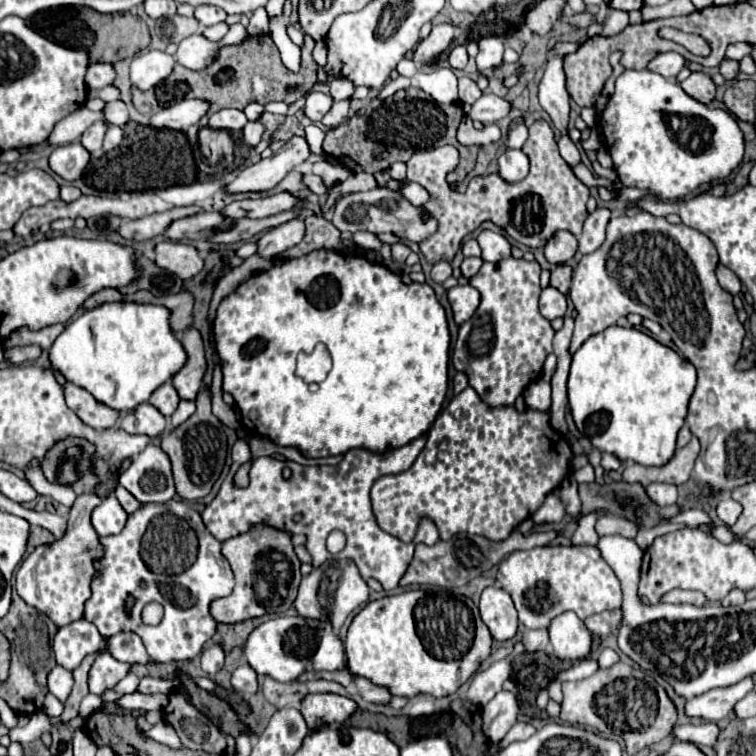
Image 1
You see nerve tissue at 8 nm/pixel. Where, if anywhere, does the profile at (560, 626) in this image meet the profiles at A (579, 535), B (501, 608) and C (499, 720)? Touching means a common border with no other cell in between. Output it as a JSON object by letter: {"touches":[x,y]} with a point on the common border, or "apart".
{"A":"apart","B":"apart","C":"apart"}

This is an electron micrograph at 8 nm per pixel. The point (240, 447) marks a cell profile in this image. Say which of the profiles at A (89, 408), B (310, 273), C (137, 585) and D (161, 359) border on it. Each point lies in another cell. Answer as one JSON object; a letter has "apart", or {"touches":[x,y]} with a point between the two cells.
{"A":"apart","B":{"touches":[388,448]},"C":{"touches":[204,525]},"D":"apart"}

